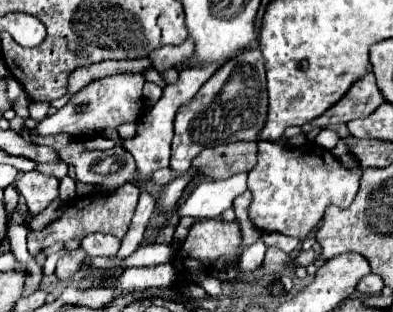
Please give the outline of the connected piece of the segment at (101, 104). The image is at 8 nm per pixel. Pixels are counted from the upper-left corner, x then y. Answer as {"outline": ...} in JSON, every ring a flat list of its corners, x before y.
{"outline":[[112,75,106,79,98,79,72,95,68,105,58,109,54,115,48,115,38,123,34,129,40,135,54,135,54,133,70,133,72,137,84,139,92,133,102,133,106,129,116,129,122,123,136,123,144,103,142,103,142,87,146,79,142,75]]}

